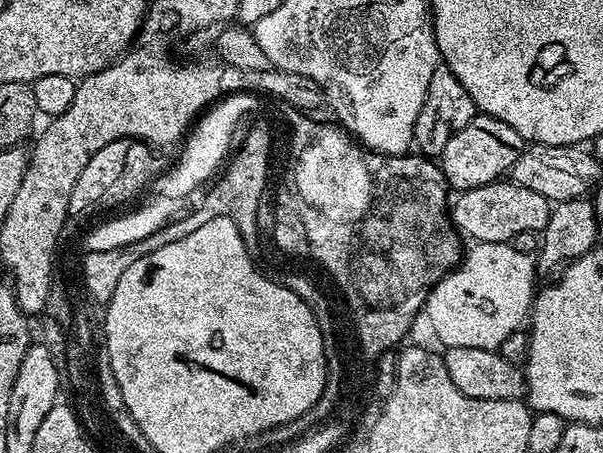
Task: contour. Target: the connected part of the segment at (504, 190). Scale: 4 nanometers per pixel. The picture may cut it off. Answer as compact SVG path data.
M509 181L480 185L457 198L452 203L454 225L463 236L471 235L471 240L479 243L510 243L518 234L541 233L552 210L550 200L540 197L540 193Z

